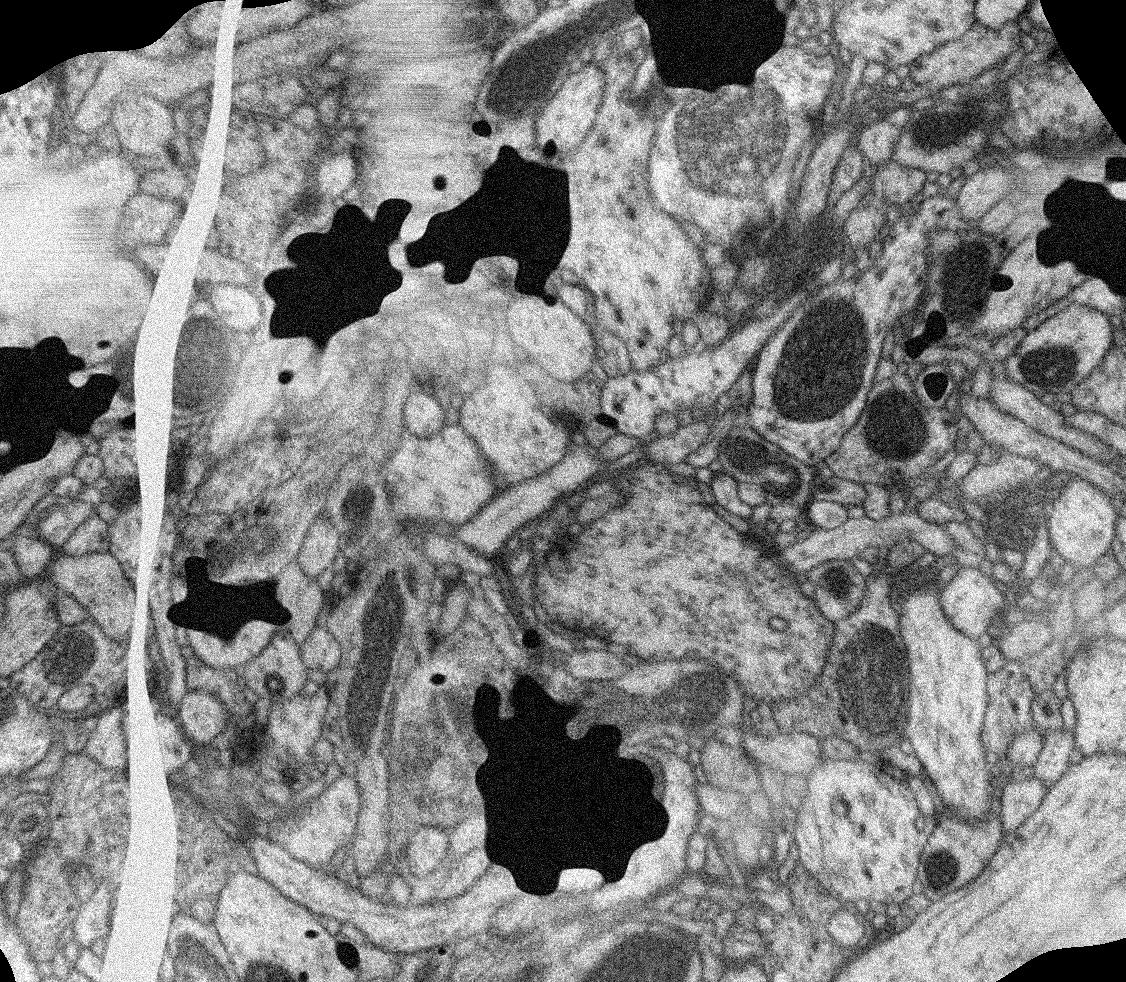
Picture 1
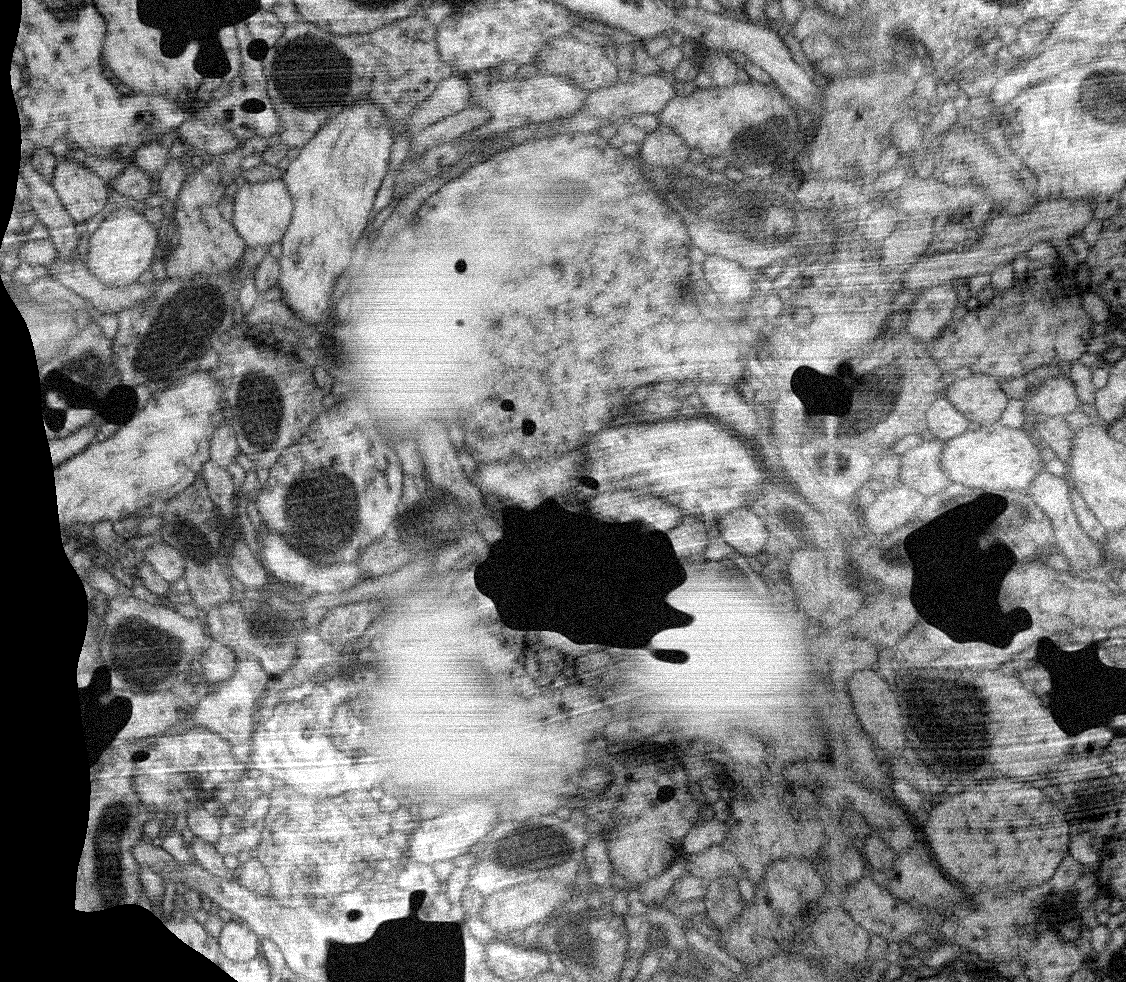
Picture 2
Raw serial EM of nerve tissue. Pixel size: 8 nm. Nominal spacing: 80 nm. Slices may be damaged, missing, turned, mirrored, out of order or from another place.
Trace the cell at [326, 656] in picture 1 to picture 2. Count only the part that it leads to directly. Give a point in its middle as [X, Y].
[946, 421]

